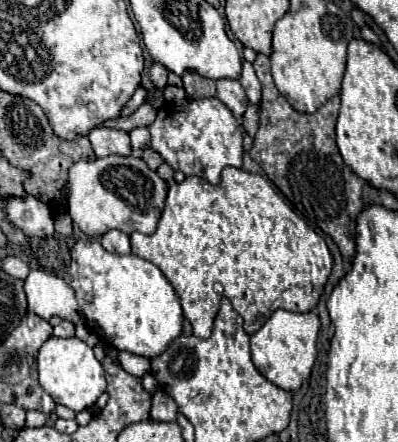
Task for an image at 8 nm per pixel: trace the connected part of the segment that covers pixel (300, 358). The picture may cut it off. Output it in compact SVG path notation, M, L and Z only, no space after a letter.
M277 309L265 325L251 335L251 355L255 367L277 387L287 391L297 391L311 375L311 367L317 357L317 335L321 321L317 313L293 313L285 309Z

